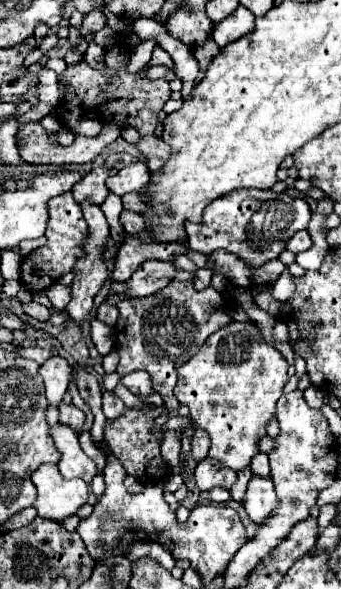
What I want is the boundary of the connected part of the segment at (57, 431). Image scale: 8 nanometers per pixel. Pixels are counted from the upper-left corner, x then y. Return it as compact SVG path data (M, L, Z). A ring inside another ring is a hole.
M57 425L57 427L51 427L51 437L55 441L57 451L61 453L61 461L59 461L61 475L65 479L81 477L87 485L91 485L91 481L97 473L97 467L83 453L77 433L73 433L73 429L69 429L67 425Z

